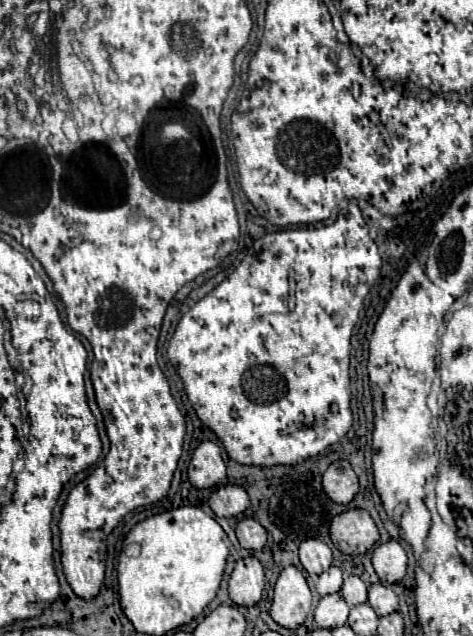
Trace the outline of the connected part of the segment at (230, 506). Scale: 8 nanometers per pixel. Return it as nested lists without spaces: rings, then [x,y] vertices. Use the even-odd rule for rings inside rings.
[[[225,484],[211,492],[209,506],[219,518],[231,518],[231,516],[237,516],[247,510],[249,496],[241,486]]]

